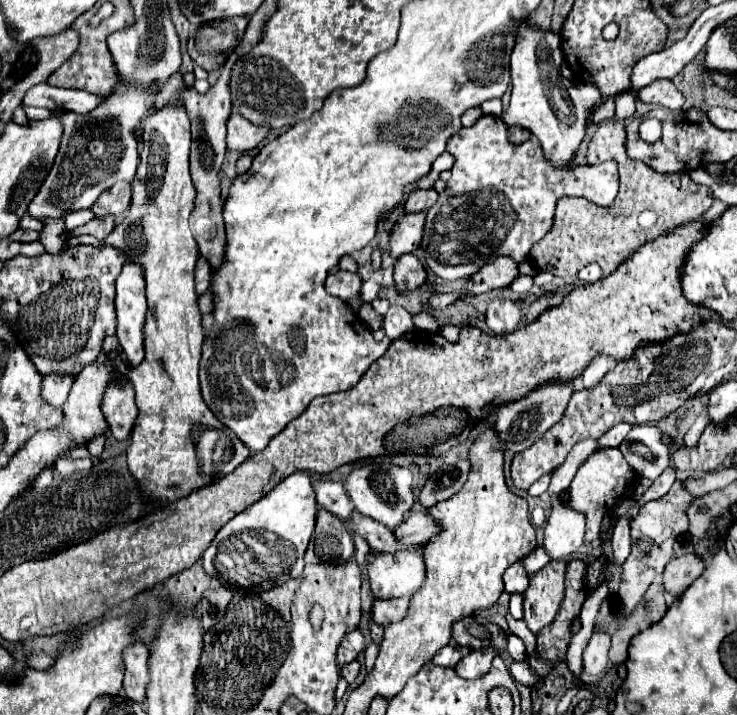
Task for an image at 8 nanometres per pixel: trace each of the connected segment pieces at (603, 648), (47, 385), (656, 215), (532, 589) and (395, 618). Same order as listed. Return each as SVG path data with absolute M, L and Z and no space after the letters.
M597 630L583 652L583 670L587 674L603 672L609 662L609 648L611 648L611 636L605 630Z
M49 374L43 378L43 388L41 388L41 396L47 404L61 408L69 396L73 378L67 374Z
M607 120L595 132L587 160L589 164L601 164L611 158L619 162L621 190L613 206L601 208L585 198L561 198L557 202L555 224L551 232L533 246L529 258L531 264L541 272L553 272L561 278L577 276L581 268L589 262L597 262L605 276L609 276L619 264L623 264L639 246L647 240L655 240L661 234L671 232L673 228L697 220L711 204L713 192L707 186L695 184L687 172L655 172L639 160L631 160L625 152L625 126L617 120Z
M549 562L545 568L529 576L529 588L525 592L525 622L529 630L533 630L535 634L547 628L547 624L553 624L559 612L565 592L565 570L567 570L567 562Z
M393 598L393 600L377 600L371 608L371 616L377 624L393 624L403 620L409 610L409 598Z

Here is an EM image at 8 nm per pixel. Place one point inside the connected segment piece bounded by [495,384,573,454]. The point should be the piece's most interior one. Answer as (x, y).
(520, 424)

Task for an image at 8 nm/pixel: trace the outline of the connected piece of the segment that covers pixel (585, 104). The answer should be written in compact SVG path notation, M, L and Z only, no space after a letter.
M531 24L519 28L517 44L511 54L511 102L501 118L507 126L519 124L531 130L531 134L541 142L545 160L549 160L553 168L571 168L575 152L585 138L585 130L591 124L591 114L595 106L601 104L603 96L595 84L563 78L559 66L553 62L553 48L561 48L555 32L541 32Z

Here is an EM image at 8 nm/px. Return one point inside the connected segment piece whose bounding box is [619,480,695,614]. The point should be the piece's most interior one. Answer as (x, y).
(655, 530)

